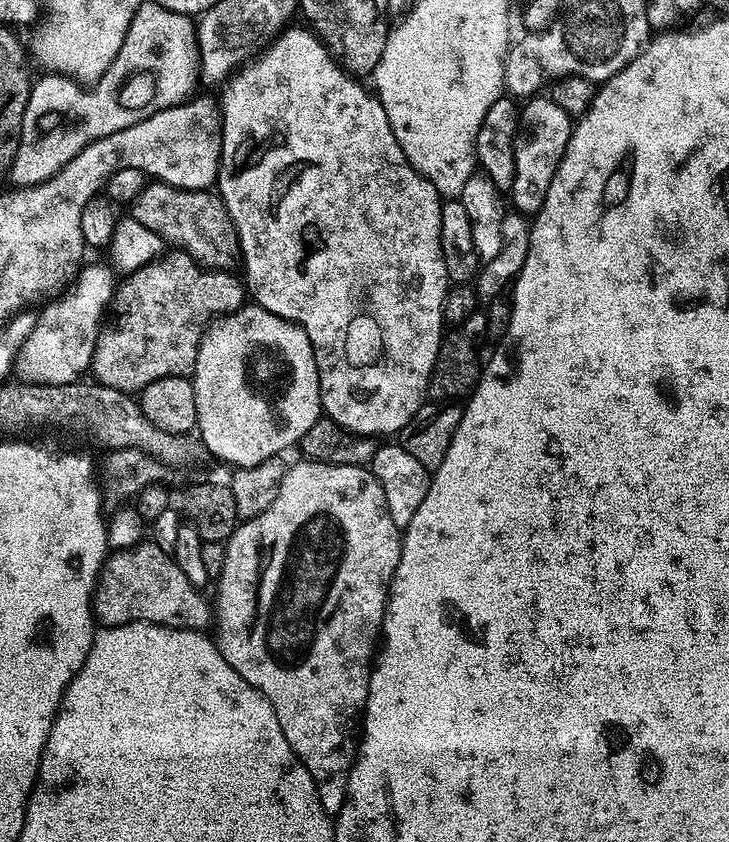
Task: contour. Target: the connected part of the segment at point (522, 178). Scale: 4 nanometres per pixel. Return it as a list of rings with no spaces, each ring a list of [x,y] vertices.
[[[547,95],[534,96],[525,99],[519,109],[518,131],[514,146],[514,182],[510,189],[510,195],[512,195],[512,200],[510,196],[510,204],[517,213],[521,214],[535,214],[546,202],[546,190],[550,190],[550,182],[554,182],[554,174],[566,154],[566,146],[570,142],[574,127],[573,117],[568,116],[566,110],[562,110],[562,106],[558,106]]]

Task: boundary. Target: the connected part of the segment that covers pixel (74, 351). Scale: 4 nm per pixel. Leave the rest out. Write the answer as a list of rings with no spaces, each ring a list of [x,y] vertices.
[[[85,263],[79,269],[78,275],[74,280],[76,285],[61,300],[54,300],[56,298],[49,299],[49,304],[35,317],[36,325],[30,331],[26,340],[22,342],[21,348],[16,350],[15,379],[28,384],[73,384],[85,375],[83,372],[87,373],[91,369],[96,340],[102,331],[100,319],[103,318],[108,304],[110,308],[114,300],[114,283],[112,284],[114,276],[107,267],[104,267],[104,269],[99,268],[96,264],[87,264]]]

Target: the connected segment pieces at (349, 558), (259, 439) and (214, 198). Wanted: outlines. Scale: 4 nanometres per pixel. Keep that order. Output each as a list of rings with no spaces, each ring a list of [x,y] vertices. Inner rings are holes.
[[[315,458],[307,459],[308,460],[300,460],[297,464],[289,463],[284,469],[284,477],[278,486],[276,497],[269,502],[268,507],[262,509],[256,516],[237,523],[236,527],[232,529],[232,535],[227,537],[226,543],[223,545],[224,558],[220,562],[220,571],[215,577],[215,580],[217,580],[216,604],[214,600],[214,625],[216,624],[214,643],[216,649],[222,654],[222,658],[226,658],[226,662],[230,662],[230,666],[234,666],[234,670],[238,670],[240,677],[246,682],[250,682],[250,686],[254,686],[258,689],[259,692],[268,699],[270,706],[274,706],[274,714],[278,718],[278,726],[282,726],[282,734],[286,734],[286,742],[290,742],[294,754],[306,766],[306,770],[314,782],[316,793],[322,802],[322,806],[328,813],[336,814],[339,813],[341,806],[346,802],[348,779],[352,773],[352,765],[356,763],[358,755],[358,717],[363,713],[364,703],[368,700],[368,679],[372,677],[374,653],[377,651],[378,641],[381,639],[382,629],[384,627],[384,608],[388,605],[388,585],[392,583],[392,577],[396,575],[396,567],[400,561],[402,532],[401,529],[394,526],[394,518],[390,518],[390,510],[386,506],[386,494],[382,494],[382,486],[376,481],[376,475],[373,474],[371,470],[359,464],[337,464],[335,462],[325,462]]]
[[[241,306],[237,312],[230,312],[223,316],[217,316],[204,329],[204,337],[200,339],[198,352],[196,354],[196,364],[192,367],[191,382],[194,394],[194,406],[196,407],[196,425],[198,435],[205,449],[210,456],[217,460],[225,460],[236,468],[249,468],[250,466],[262,462],[270,456],[283,453],[283,448],[288,448],[291,444],[296,444],[304,435],[317,427],[318,421],[322,416],[322,405],[320,403],[320,375],[316,369],[316,359],[312,343],[304,329],[299,324],[294,324],[290,320],[284,320],[281,316],[275,316],[270,310],[259,306]]]
[[[163,181],[147,183],[142,195],[132,206],[132,215],[148,230],[153,230],[164,242],[179,251],[185,251],[200,267],[213,271],[233,269],[234,262],[239,259],[239,240],[236,228],[233,226],[229,212],[225,208],[221,197],[210,190],[203,189],[176,189]]]

